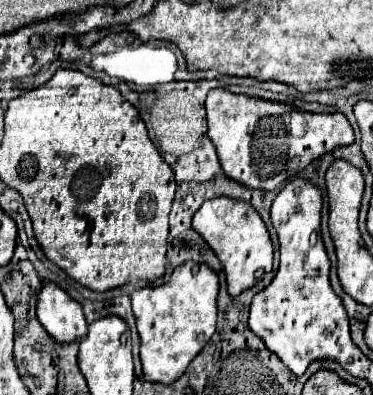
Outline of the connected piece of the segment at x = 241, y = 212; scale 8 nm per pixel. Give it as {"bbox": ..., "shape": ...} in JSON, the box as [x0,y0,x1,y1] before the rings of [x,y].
{"bbox":[192,197,274,297],"shape":[[[218,197],[212,201],[206,201],[192,219],[192,229],[206,241],[206,245],[216,253],[218,261],[224,267],[226,273],[226,285],[228,285],[228,295],[236,297],[244,289],[252,287],[258,283],[262,273],[272,271],[272,257],[274,257],[274,247],[268,235],[268,229],[260,215],[244,203],[244,201],[234,201],[228,197]]]}

